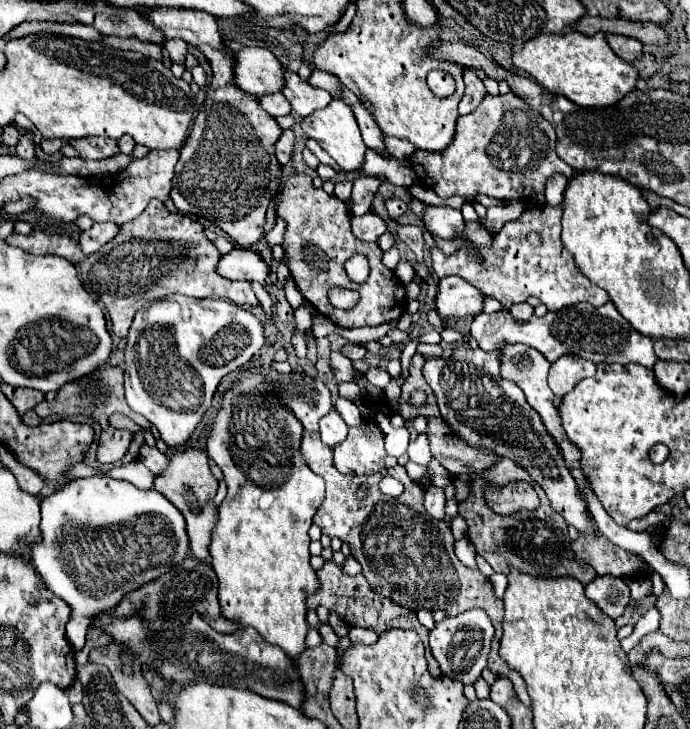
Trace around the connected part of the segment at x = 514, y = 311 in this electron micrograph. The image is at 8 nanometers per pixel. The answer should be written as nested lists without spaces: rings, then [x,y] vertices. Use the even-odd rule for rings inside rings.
[[[515,303],[515,305],[511,305],[509,313],[511,313],[517,321],[525,321],[525,319],[529,319],[529,317],[533,315],[533,307],[531,307],[529,303]]]

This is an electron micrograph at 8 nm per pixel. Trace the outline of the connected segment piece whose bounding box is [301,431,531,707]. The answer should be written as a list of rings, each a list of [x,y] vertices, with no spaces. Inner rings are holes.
[[[305,431],[301,447],[311,471],[325,479],[325,501],[319,505],[313,523],[321,527],[325,535],[339,537],[343,543],[347,543],[351,549],[351,555],[361,563],[363,575],[367,577],[375,593],[389,597],[393,603],[399,603],[413,613],[417,613],[419,609],[427,609],[427,611],[441,609],[449,617],[455,617],[461,611],[469,611],[469,609],[483,609],[495,628],[487,667],[495,675],[505,675],[513,679],[519,701],[531,707],[523,679],[515,671],[511,671],[511,667],[507,667],[507,663],[503,663],[503,659],[499,657],[503,599],[497,599],[493,595],[493,587],[487,577],[481,575],[477,569],[465,567],[457,559],[453,551],[455,539],[451,535],[449,525],[445,521],[437,521],[431,515],[427,515],[423,507],[425,489],[417,481],[409,479],[407,471],[401,465],[369,477],[367,483],[363,483],[361,477],[347,477],[339,473],[333,465],[333,449],[321,443],[319,433]],[[383,475],[399,477],[399,481],[405,485],[405,491],[397,499],[387,497],[377,489],[377,483]],[[361,487],[367,489],[367,497],[363,499],[357,497],[357,489]]]

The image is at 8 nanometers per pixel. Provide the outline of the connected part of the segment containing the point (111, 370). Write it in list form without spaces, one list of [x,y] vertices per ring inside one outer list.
[[[105,365],[105,367],[97,369],[95,373],[83,377],[81,381],[63,385],[59,389],[55,401],[51,401],[51,403],[49,401],[39,403],[35,407],[35,411],[37,411],[39,417],[49,417],[49,415],[77,415],[77,413],[83,413],[85,411],[85,415],[91,415],[99,423],[109,423],[109,417],[113,413],[123,413],[129,419],[133,419],[135,423],[139,419],[139,415],[127,407],[127,401],[125,401],[125,395],[123,395],[123,371],[119,367],[109,367],[109,365]]]

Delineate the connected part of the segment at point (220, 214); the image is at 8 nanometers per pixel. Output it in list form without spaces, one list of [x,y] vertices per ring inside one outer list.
[[[153,7],[151,19],[147,21],[159,27],[165,40],[181,38],[199,47],[213,69],[207,97],[199,107],[175,167],[171,199],[181,213],[191,211],[205,217],[231,235],[239,247],[251,247],[263,237],[267,207],[283,179],[283,167],[275,159],[275,143],[283,129],[275,117],[259,107],[257,95],[243,95],[243,91],[231,83],[231,59],[227,59],[227,45],[219,35],[213,15],[191,9]]]

